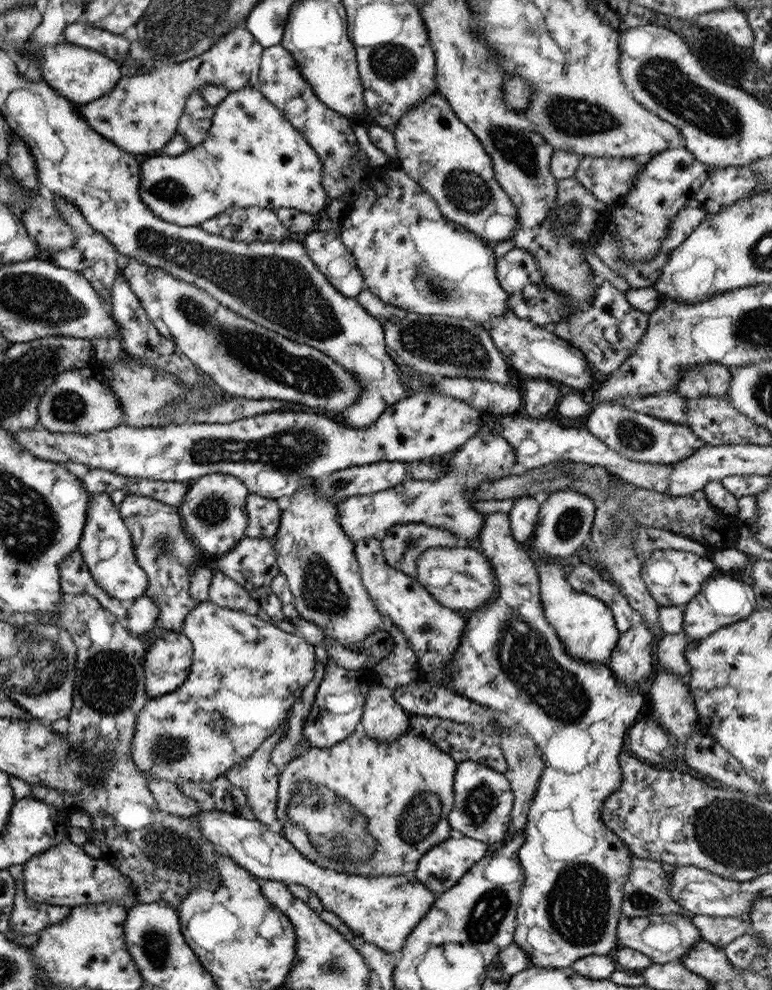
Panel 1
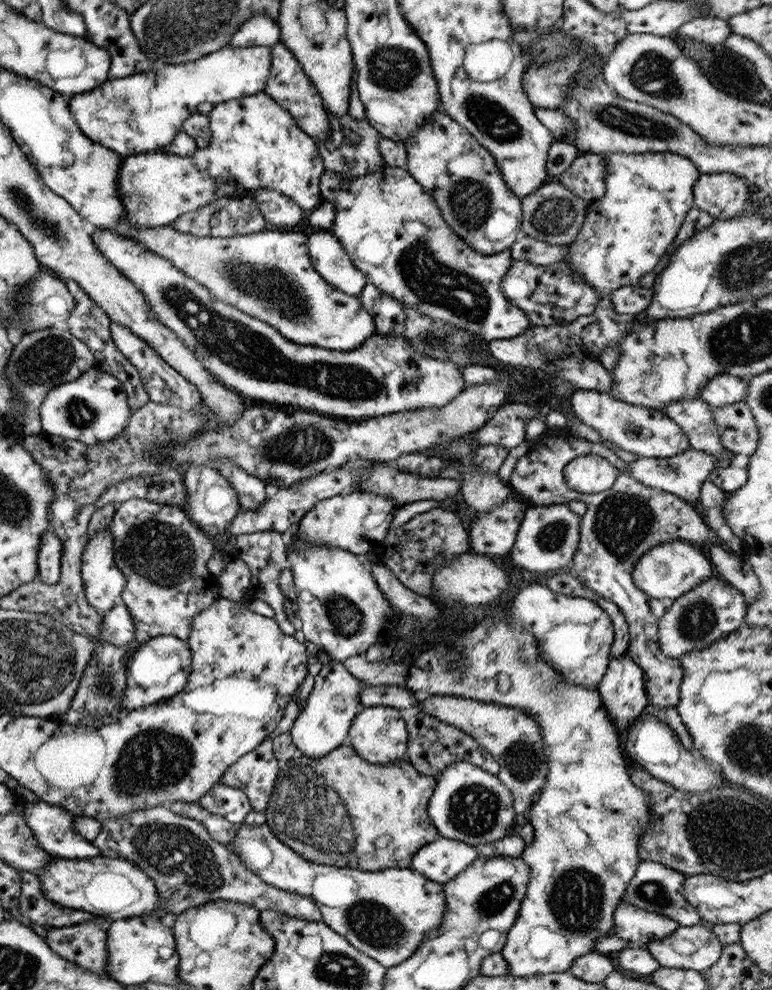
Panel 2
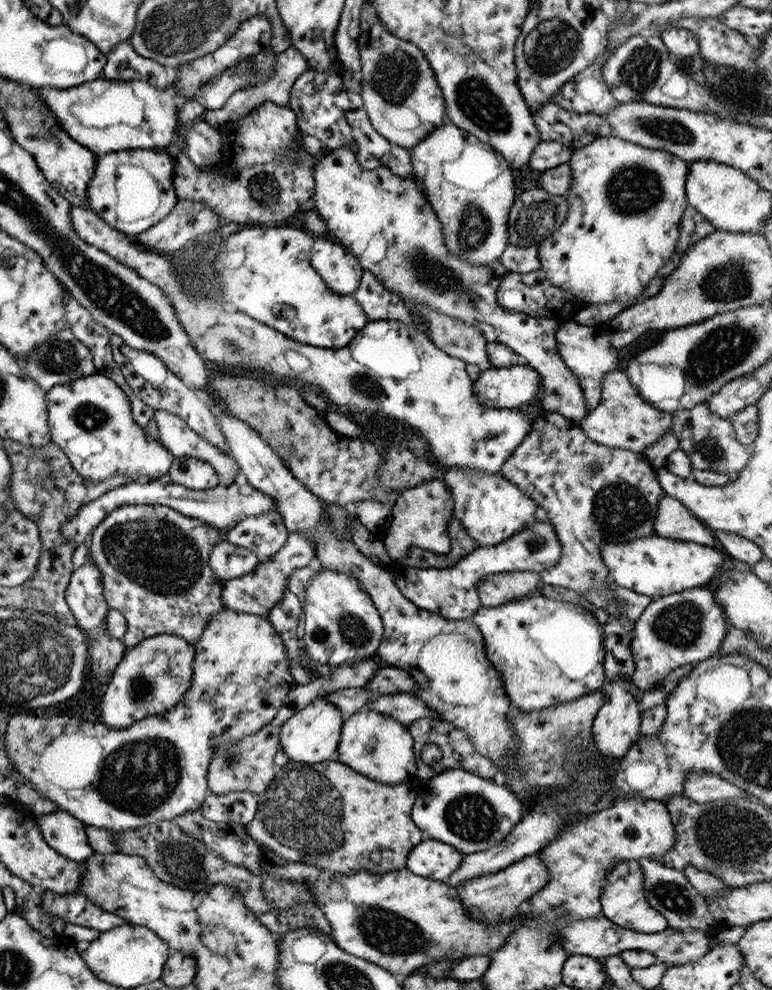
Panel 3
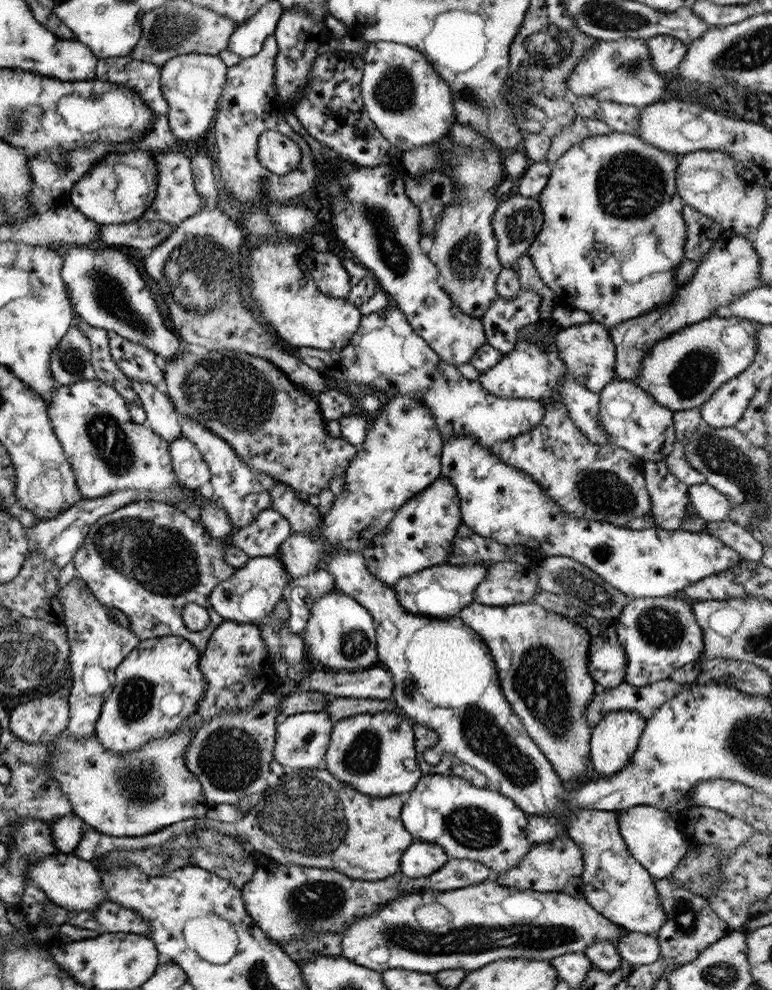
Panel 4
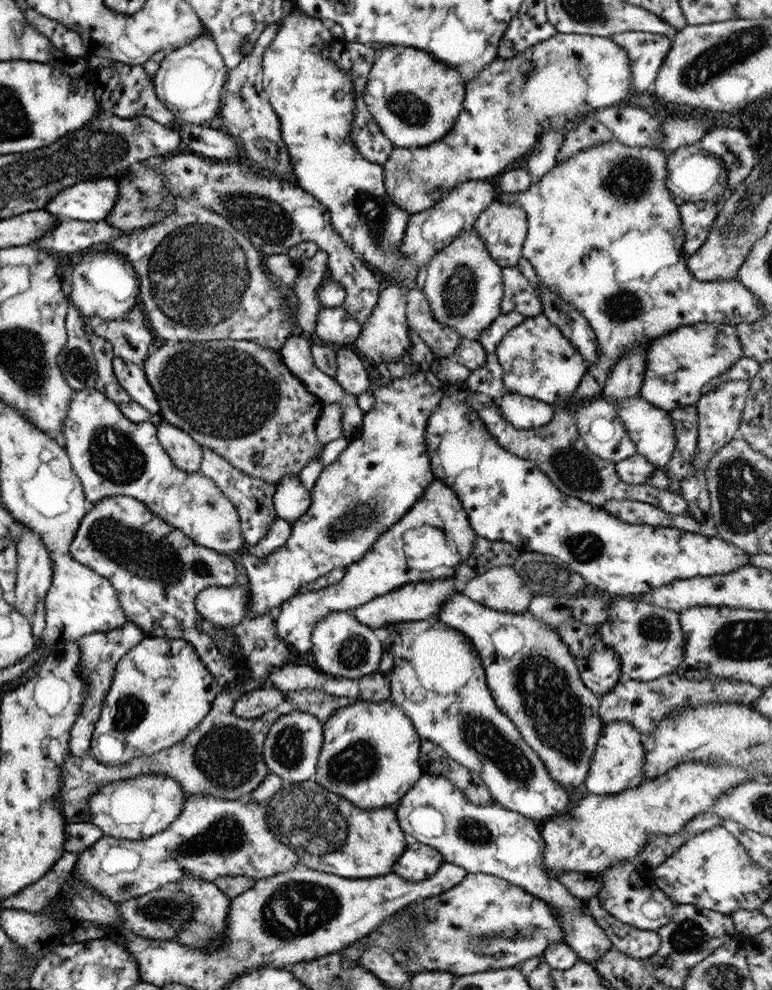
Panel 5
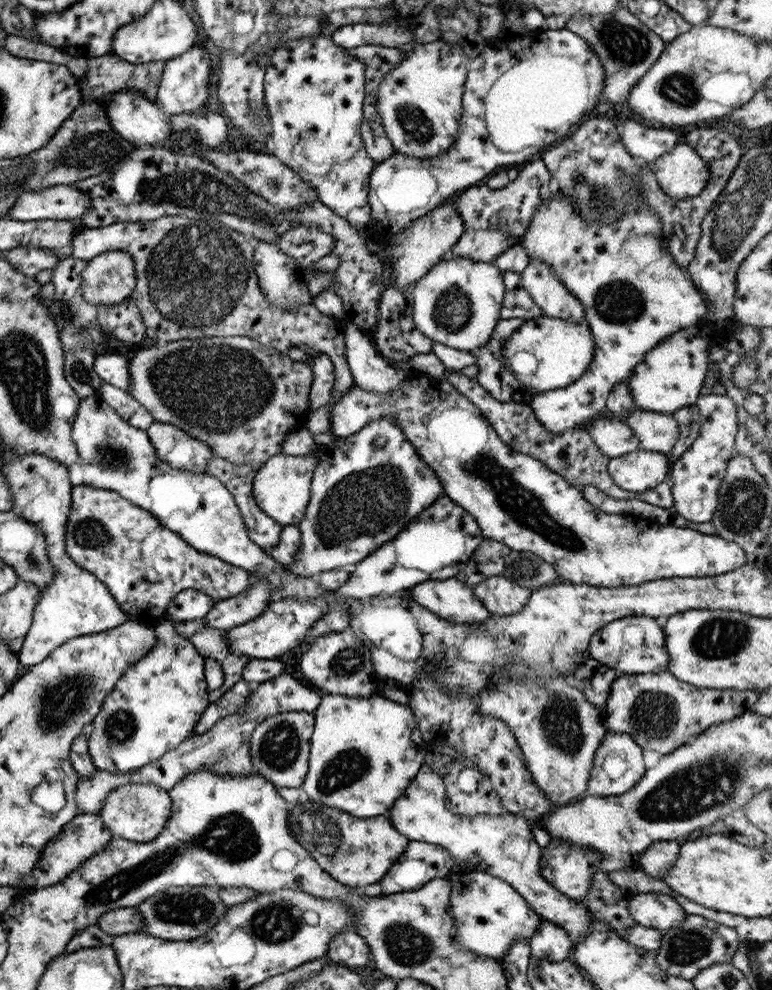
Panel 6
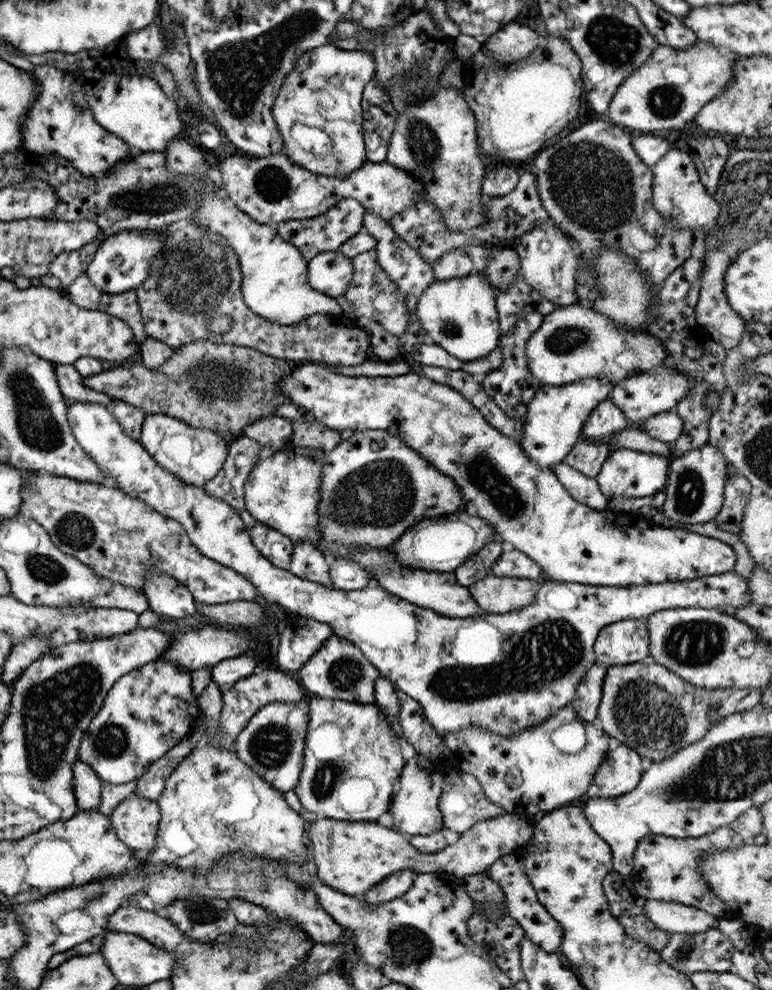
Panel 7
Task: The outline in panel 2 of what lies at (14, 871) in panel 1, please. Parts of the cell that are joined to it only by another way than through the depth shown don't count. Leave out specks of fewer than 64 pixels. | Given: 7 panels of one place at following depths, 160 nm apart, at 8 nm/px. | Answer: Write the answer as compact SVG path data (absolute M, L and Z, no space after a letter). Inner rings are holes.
M26 870L18 872L20 874L18 907L22 916L26 916L29 922L39 926L61 927L85 922L88 918L92 918L91 913L67 908L49 900L41 890L37 875Z

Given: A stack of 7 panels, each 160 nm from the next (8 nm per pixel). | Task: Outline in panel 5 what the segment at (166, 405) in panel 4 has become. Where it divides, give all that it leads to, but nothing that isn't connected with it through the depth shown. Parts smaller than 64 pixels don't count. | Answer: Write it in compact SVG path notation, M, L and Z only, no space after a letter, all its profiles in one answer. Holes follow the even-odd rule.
M113 358L112 371L119 386L125 390L127 396L146 411L149 411L148 421L157 426L166 423L162 420L159 405L152 388L147 384L143 369L135 363L121 362L121 358Z

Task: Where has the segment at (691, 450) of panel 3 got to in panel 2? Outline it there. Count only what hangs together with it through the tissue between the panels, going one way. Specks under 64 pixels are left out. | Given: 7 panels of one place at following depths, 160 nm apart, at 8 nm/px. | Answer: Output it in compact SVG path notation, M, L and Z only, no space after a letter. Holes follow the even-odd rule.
M699 398L681 399L668 404L663 412L688 436L690 448L706 452L720 462L730 458L730 451L720 443L711 406L706 402Z

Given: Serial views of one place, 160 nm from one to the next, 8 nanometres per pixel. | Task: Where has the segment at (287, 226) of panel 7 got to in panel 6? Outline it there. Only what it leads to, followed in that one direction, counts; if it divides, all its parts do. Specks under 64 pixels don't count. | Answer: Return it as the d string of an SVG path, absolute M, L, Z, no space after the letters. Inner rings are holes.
M297 224L295 228L281 234L277 242L280 252L291 256L300 267L306 268L323 256L331 254L333 246L331 235L323 234L317 228L303 226L303 224Z

